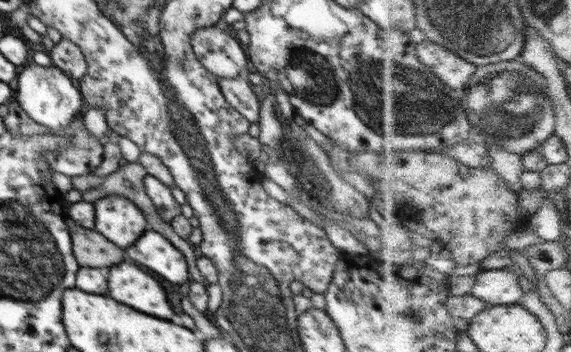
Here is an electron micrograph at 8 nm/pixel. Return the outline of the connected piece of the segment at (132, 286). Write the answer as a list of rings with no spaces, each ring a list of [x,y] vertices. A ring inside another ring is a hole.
[[[119,263],[109,269],[109,297],[123,305],[131,305],[141,313],[163,317],[179,323],[177,313],[171,309],[163,287],[139,267],[131,263]]]

